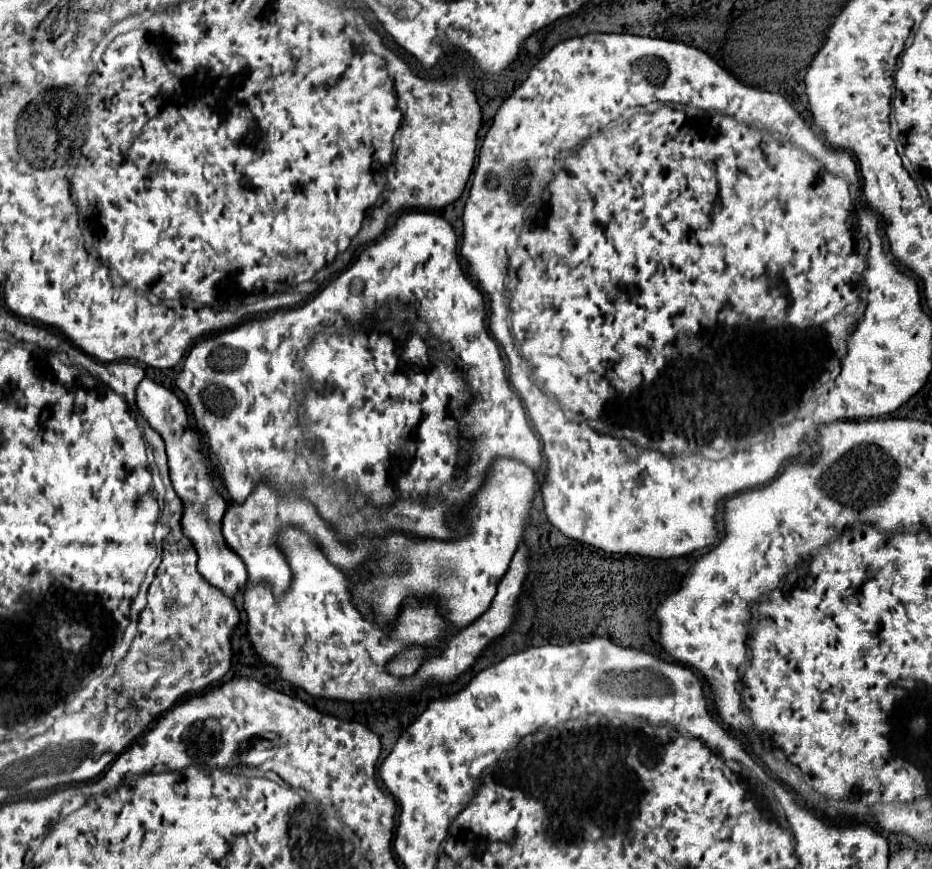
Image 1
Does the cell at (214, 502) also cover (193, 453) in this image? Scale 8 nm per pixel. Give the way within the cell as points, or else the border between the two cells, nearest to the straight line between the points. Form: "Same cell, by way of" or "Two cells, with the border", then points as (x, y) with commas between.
Same cell, by way of (206, 478)

